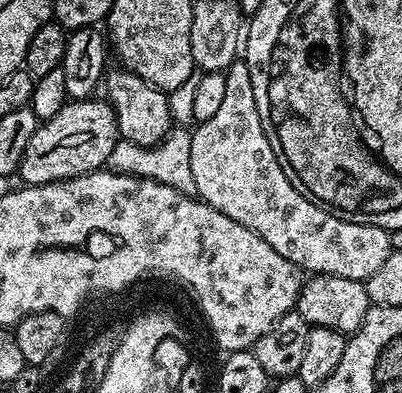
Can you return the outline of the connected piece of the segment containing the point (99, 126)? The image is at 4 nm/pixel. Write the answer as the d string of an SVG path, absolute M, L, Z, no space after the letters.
M93 98L66 101L55 116L38 125L35 136L31 136L27 144L27 152L23 152L19 178L24 185L42 186L48 182L78 178L102 169L108 163L112 149L119 141L117 117L108 101L97 101Z

